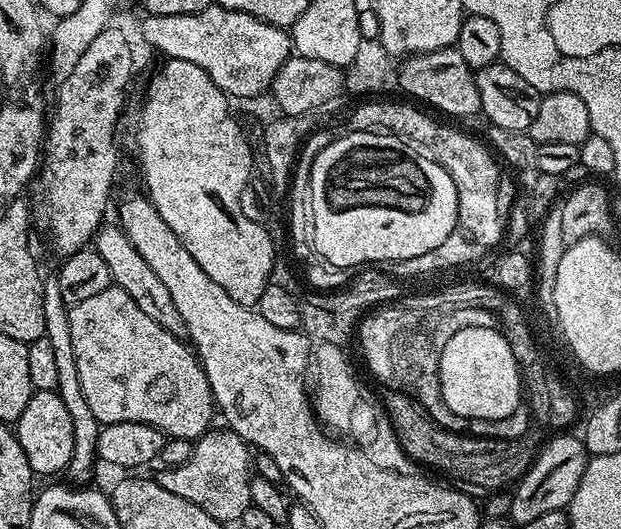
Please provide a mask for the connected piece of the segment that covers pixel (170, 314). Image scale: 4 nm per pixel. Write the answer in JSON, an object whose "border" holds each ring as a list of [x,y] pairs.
{"border":[[[118,224],[100,225],[93,238],[93,247],[97,251],[97,255],[101,255],[101,259],[109,267],[112,282],[118,289],[125,291],[125,295],[129,295],[133,299],[133,303],[137,303],[137,307],[141,307],[141,311],[145,311],[145,315],[149,315],[149,319],[161,323],[161,327],[165,327],[165,331],[169,331],[177,338],[187,337],[185,319],[181,319],[181,314],[177,312],[177,307],[173,304],[173,298],[169,296],[165,283],[161,283],[161,279],[157,279],[153,267],[149,267],[149,263],[145,263],[145,259],[141,259],[137,247],[133,247],[133,243],[129,243],[129,239]]]}

